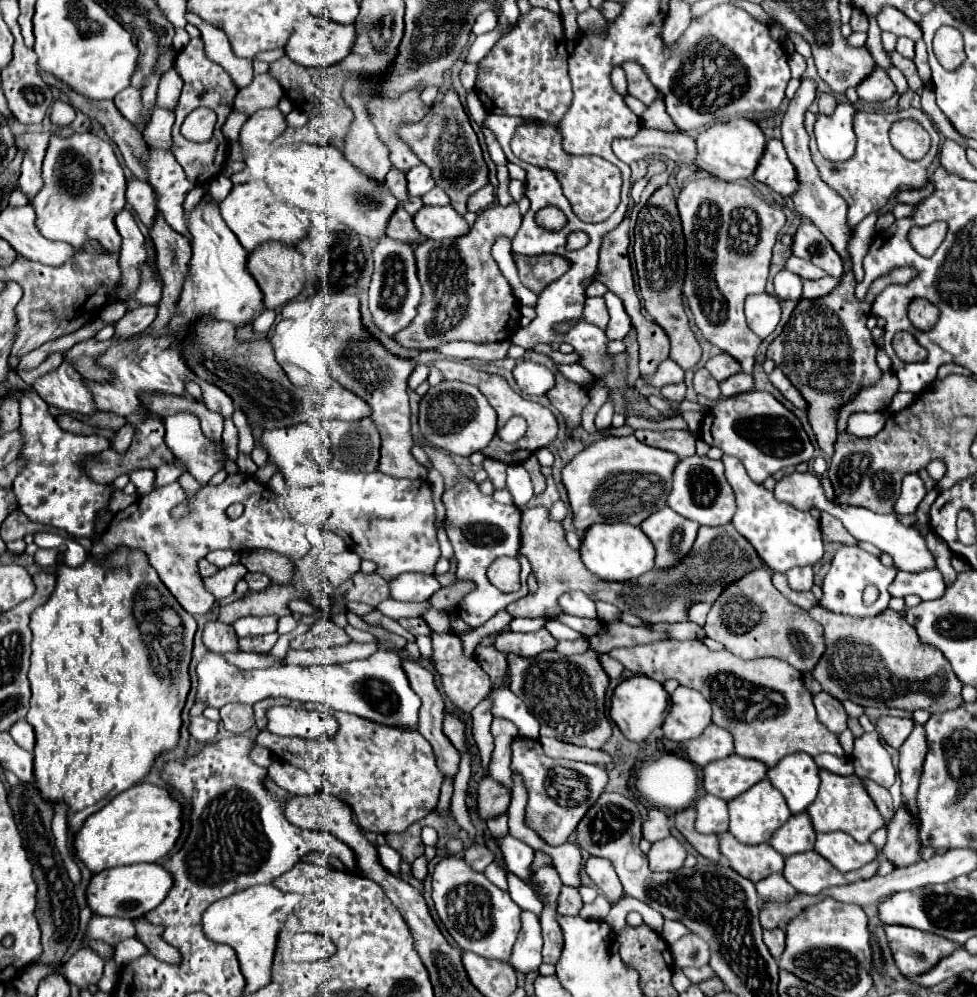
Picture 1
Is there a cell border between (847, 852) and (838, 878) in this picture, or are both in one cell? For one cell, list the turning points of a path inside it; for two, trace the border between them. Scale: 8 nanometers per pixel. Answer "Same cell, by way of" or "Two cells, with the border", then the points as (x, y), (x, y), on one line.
Two cells, with the border (814, 850), (820, 852), (822, 857), (825, 857), (842, 873), (861, 869), (867, 864), (871, 864), (877, 858), (880, 858)

